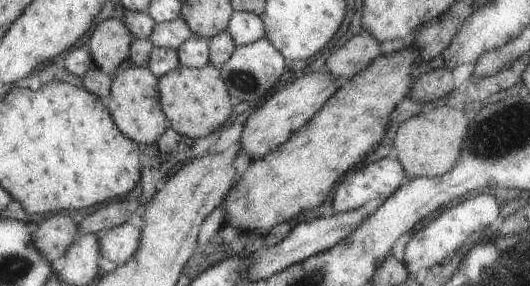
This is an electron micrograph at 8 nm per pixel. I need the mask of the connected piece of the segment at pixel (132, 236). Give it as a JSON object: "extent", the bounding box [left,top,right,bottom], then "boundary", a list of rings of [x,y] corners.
{"extent":[95,223,140,266],"boundary":[[[122,223],[105,232],[95,233],[98,254],[100,258],[106,258],[120,266],[134,256],[138,250],[138,240],[140,240],[140,229],[136,226]]]}

